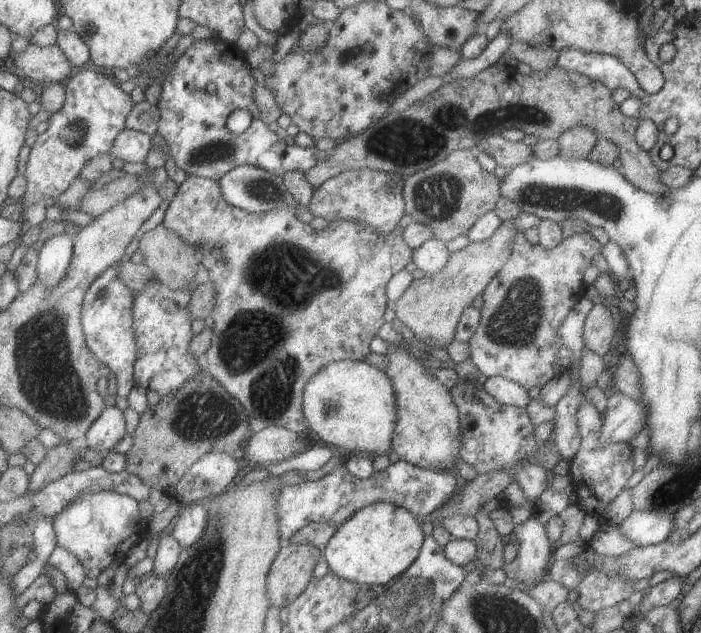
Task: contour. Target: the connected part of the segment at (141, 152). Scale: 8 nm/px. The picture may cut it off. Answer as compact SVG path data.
M125 129L112 146L113 158L120 158L125 163L146 162L147 155L153 148L153 138L147 133Z

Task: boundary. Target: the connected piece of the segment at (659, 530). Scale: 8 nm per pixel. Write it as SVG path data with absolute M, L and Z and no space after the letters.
M633 510L616 527L635 547L646 547L667 540L672 526L672 515Z

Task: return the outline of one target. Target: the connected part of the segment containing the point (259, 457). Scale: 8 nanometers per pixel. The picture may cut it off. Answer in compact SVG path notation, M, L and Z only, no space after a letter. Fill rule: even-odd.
M267 427L250 438L244 458L250 466L283 462L310 448L307 435L283 427Z

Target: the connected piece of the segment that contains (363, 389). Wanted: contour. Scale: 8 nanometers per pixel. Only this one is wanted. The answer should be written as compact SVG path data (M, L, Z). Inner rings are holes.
M335 361L322 368L319 376L306 386L304 408L309 431L317 434L328 446L340 446L345 451L370 455L388 455L394 450L394 432L398 427L400 412L398 396L391 377L380 368L365 361Z

